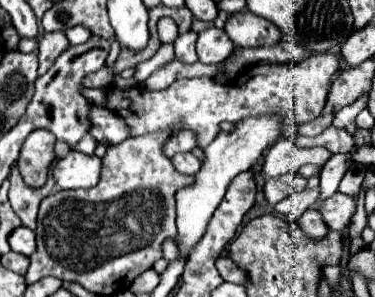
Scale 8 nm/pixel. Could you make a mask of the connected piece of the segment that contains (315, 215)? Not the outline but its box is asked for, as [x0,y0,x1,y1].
[294,209,328,239]

